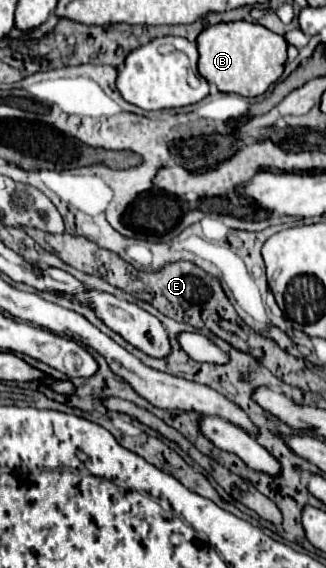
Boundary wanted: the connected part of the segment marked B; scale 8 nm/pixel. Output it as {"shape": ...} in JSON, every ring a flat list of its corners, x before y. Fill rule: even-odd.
{"shape":[[227,22,205,28,197,38,199,74,221,92,235,92,245,98,263,96,275,84,287,62,287,42,283,36,255,22]]}

